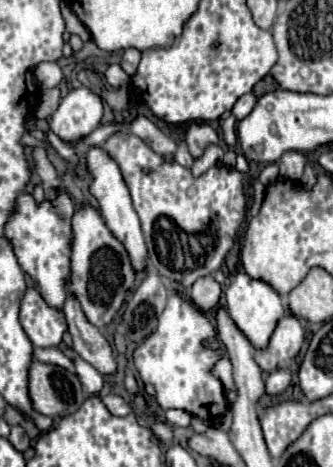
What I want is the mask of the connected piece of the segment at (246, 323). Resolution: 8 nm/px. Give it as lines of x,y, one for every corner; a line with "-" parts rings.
240,271
232,277
228,289
226,289
226,301
228,301
228,311
230,317
234,319
234,323
238,325
238,329
250,339
250,343
256,349
266,347
278,319
284,315
284,305
282,305
282,297
272,289
270,283
262,281
262,279
252,279
248,273

